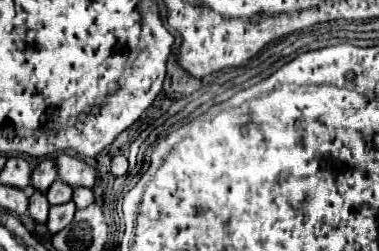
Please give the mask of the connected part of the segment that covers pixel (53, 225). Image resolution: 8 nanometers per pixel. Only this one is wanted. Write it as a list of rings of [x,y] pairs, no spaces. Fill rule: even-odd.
[[[65,202],[61,206],[51,206],[49,208],[49,218],[47,218],[47,228],[51,234],[63,230],[67,224],[71,224],[75,214],[75,204],[73,202]]]

